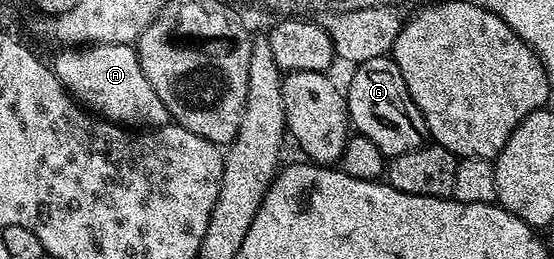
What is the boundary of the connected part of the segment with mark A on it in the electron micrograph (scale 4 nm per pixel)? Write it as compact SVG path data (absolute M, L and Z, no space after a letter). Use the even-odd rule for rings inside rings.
M123 43L85 44L80 48L61 48L51 58L51 68L63 88L84 109L107 122L126 128L156 128L170 121L163 100L151 88L143 68L139 68L137 51Z

